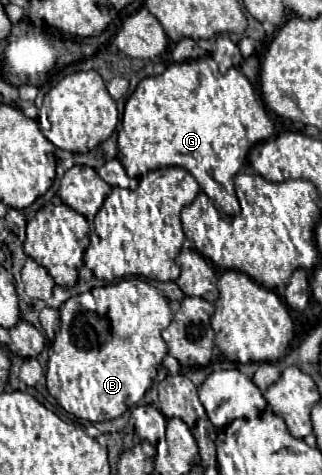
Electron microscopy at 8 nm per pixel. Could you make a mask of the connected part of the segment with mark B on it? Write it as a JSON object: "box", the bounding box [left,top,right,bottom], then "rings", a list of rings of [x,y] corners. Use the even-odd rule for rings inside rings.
{"box":[47,279,173,423],"rings":[[[123,279],[89,293],[95,299],[98,315],[109,317],[109,341],[97,345],[97,349],[77,349],[77,345],[69,341],[69,329],[61,325],[47,363],[47,391],[67,413],[95,423],[121,417],[127,409],[133,409],[153,385],[157,367],[167,355],[161,331],[169,325],[173,313],[161,291],[143,279]],[[111,305],[113,313],[107,313]]]}

